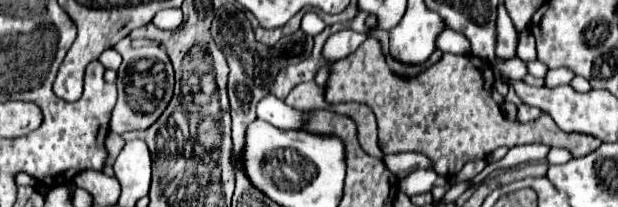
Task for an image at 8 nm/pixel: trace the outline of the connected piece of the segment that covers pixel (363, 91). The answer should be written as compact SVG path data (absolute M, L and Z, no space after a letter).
M368 38L356 52L330 64L330 68L326 102L362 102L370 106L378 122L378 144L382 152L420 152L430 158L432 170L440 176L456 176L466 162L488 158L500 146L512 148L538 142L550 148L566 148L574 158L580 158L602 144L588 134L562 132L546 112L528 124L506 120L492 98L494 72L490 64L468 54L444 54L438 64L422 72L418 78L402 80L390 70L386 72L388 66L378 40Z

